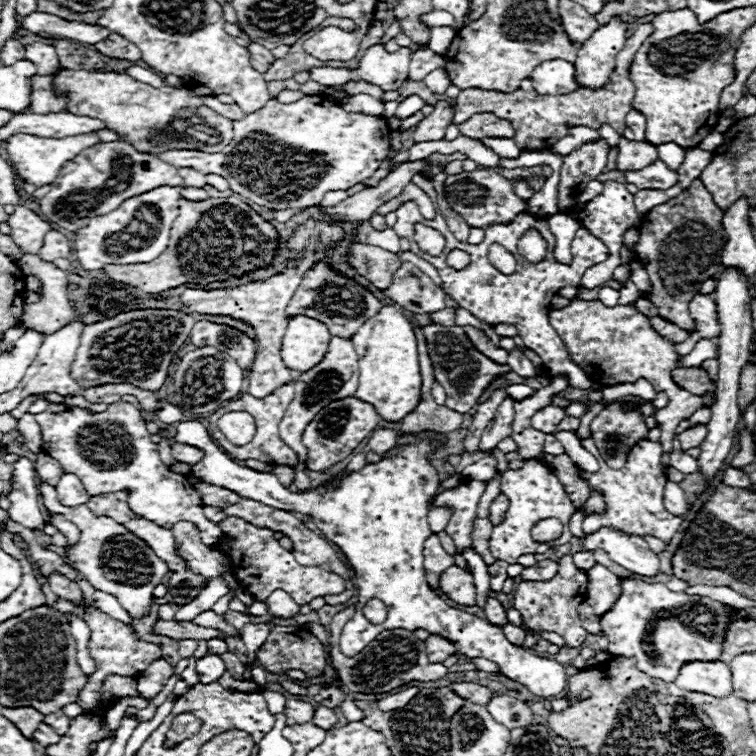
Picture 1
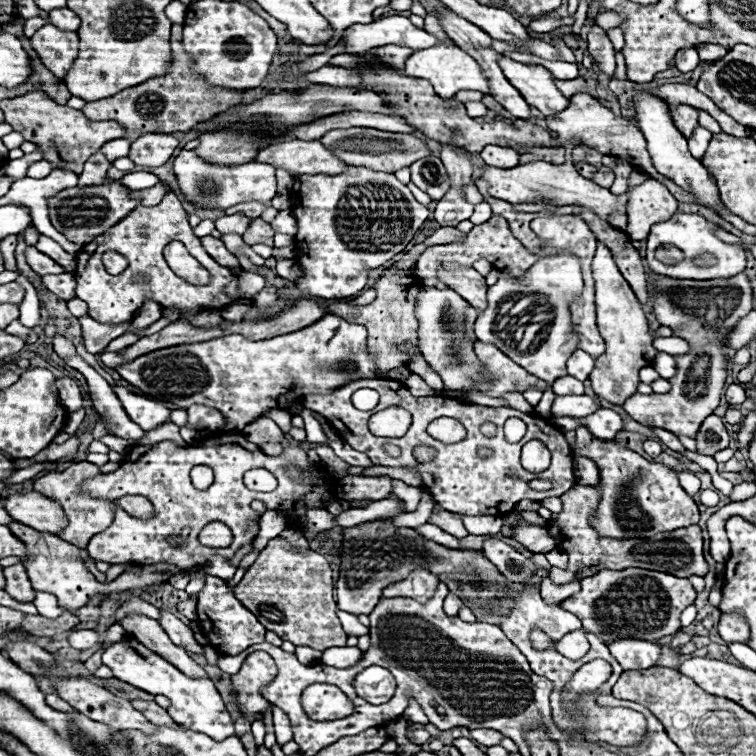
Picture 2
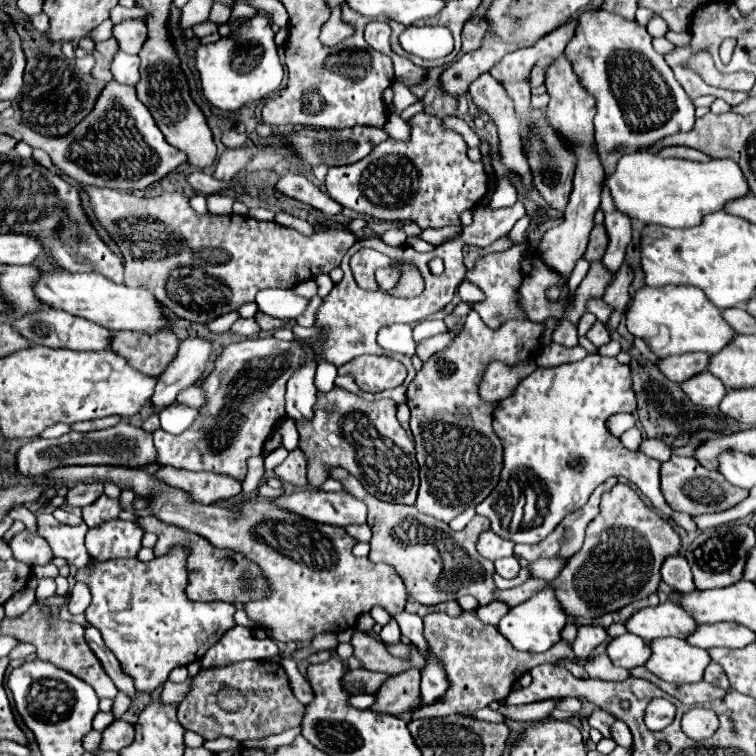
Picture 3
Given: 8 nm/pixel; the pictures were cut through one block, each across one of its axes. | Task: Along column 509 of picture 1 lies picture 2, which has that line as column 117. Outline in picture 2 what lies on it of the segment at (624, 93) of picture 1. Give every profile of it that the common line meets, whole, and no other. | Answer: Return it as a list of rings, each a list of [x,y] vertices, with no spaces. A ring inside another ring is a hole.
[[[172,24],[172,38],[170,38],[174,64],[170,66],[170,72],[166,76],[160,76],[156,80],[146,80],[134,88],[126,88],[110,98],[102,98],[96,102],[88,102],[82,112],[90,120],[116,120],[126,128],[128,140],[134,140],[146,132],[188,132],[194,124],[202,120],[210,120],[212,116],[228,110],[230,106],[236,106],[242,102],[244,94],[242,90],[230,90],[230,88],[218,88],[212,84],[206,84],[198,72],[192,70],[192,60],[182,48],[182,26]]]

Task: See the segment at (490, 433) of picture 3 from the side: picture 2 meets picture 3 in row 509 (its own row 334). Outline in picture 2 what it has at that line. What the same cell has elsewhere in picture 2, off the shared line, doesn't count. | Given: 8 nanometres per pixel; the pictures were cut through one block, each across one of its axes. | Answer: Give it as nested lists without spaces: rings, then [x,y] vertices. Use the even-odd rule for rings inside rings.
[[[422,286],[422,292],[418,292],[418,304],[416,304],[416,318],[418,318],[418,348],[424,356],[424,360],[430,364],[434,372],[440,374],[444,380],[444,386],[450,390],[462,390],[470,388],[470,380],[490,380],[486,374],[482,362],[474,354],[474,340],[466,336],[464,328],[464,312],[470,304],[462,300],[454,290],[446,288],[434,288],[434,286]]]

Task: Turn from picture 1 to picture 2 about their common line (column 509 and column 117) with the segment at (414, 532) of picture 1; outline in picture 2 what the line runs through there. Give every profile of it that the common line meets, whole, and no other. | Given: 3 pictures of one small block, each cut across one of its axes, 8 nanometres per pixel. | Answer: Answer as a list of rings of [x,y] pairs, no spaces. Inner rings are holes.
[[[126,634],[120,642],[108,644],[104,648],[102,662],[112,668],[114,678],[128,682],[140,690],[146,690],[148,694],[154,694],[154,696],[156,694],[168,696],[170,698],[168,712],[178,724],[192,728],[196,732],[202,732],[202,734],[210,736],[212,740],[226,740],[228,736],[234,736],[232,718],[230,718],[230,714],[228,714],[228,710],[220,698],[220,692],[216,690],[216,686],[210,678],[186,676],[184,672],[174,668],[174,664],[164,660],[162,656],[158,656],[156,652],[150,652],[144,644],[140,644],[130,634]]]

